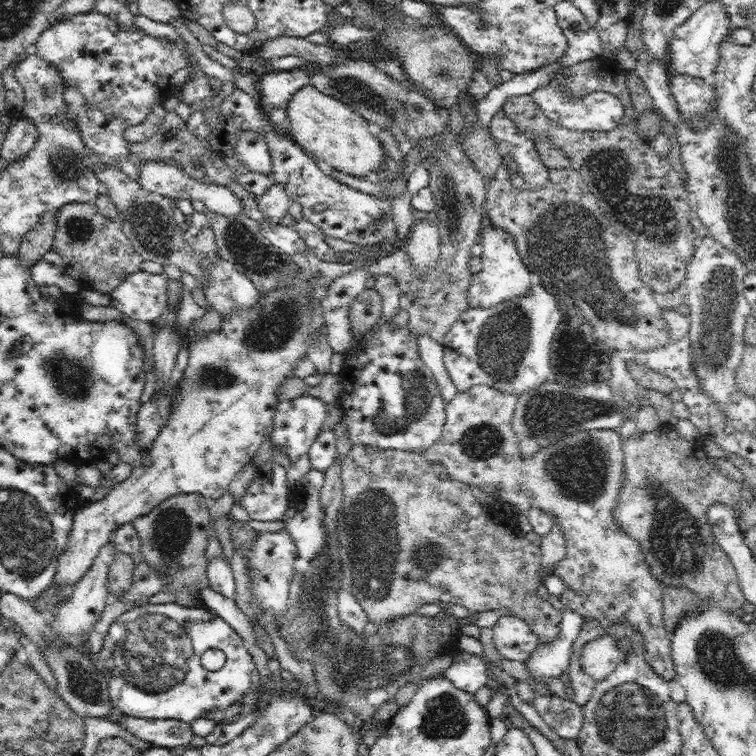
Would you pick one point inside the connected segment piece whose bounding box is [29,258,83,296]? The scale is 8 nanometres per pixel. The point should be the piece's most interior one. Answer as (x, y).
(43, 272)

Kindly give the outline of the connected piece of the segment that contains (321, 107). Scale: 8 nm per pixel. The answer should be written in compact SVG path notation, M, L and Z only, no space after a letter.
M308 84L292 96L286 108L289 137L309 155L322 158L340 172L362 179L384 166L384 158L388 156L384 154L382 143L368 130L369 122L340 100L326 96Z

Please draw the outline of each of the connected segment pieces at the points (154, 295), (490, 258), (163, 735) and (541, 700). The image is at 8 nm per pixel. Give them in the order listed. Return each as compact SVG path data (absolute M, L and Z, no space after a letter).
M138 271L126 276L110 293L112 306L131 319L153 324L167 310L168 276Z
M488 225L480 230L478 242L482 244L480 257L483 267L480 272L472 273L468 291L469 306L472 308L492 308L492 306L502 304L506 300L514 300L524 296L535 282L535 277L532 276L521 259L512 235L494 225Z
M118 714L116 721L128 732L138 736L140 740L149 742L156 747L168 747L170 749L185 745L195 735L189 722L172 718L148 719Z
M552 692L549 695L535 693L533 707L560 738L577 740L581 726L585 722L584 711L579 704Z

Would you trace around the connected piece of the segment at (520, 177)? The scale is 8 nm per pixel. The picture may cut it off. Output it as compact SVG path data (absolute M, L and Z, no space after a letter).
M501 109L491 121L490 135L501 155L509 156L513 171L508 172L509 183L524 191L540 191L549 182L549 168L542 162L534 142L528 139L516 122Z

